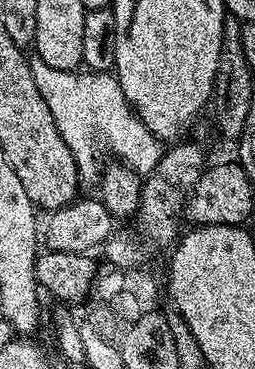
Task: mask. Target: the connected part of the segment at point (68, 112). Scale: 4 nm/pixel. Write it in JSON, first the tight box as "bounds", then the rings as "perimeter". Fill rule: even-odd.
{"bounds":[30,56,163,183],"perimeter":[[[36,56],[30,58],[30,67],[36,88],[40,88],[40,96],[44,96],[44,104],[48,104],[52,120],[56,120],[56,128],[60,128],[60,136],[64,136],[64,144],[68,144],[76,160],[78,176],[83,183],[99,181],[105,154],[115,154],[121,165],[132,168],[139,176],[151,174],[156,164],[160,164],[163,139],[148,132],[134,113],[134,107],[126,101],[113,73],[51,68]]]}

